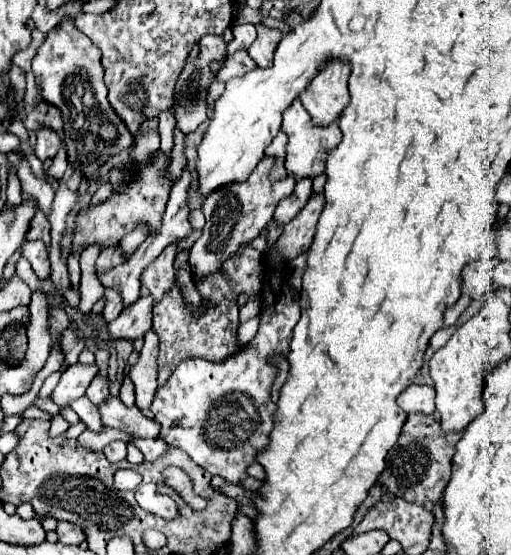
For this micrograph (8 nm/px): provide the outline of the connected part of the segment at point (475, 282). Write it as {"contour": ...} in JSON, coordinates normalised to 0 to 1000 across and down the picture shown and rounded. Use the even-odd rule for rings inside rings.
{"contour":[[[926,470],[906,488],[906,528],[922,539],[937,539],[961,517],[961,492],[965,474],[953,470]]]}

